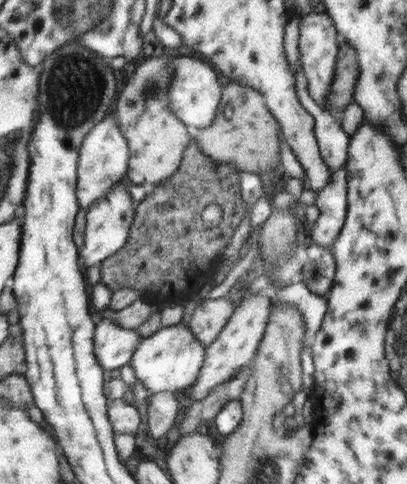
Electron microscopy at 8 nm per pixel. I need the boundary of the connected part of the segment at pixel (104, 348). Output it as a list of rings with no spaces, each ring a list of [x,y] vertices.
[[[111,318],[97,323],[96,354],[104,370],[121,369],[131,361],[143,337],[135,329],[115,324]]]

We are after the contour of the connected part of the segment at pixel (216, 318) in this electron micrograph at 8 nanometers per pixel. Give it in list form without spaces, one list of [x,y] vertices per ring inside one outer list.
[[[225,296],[201,300],[193,310],[189,322],[189,327],[197,340],[203,342],[207,347],[213,344],[235,314],[236,306],[237,303],[225,299]]]

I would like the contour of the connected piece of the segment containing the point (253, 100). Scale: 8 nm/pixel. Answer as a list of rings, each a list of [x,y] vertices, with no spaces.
[[[233,82],[222,88],[222,94],[223,101],[212,126],[192,132],[199,149],[213,162],[226,163],[239,170],[255,174],[273,171],[273,166],[281,164],[282,127],[268,110],[266,99],[252,87]]]

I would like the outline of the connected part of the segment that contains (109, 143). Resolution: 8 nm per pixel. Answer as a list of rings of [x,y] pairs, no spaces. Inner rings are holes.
[[[116,111],[109,114],[98,126],[93,128],[85,137],[80,151],[80,163],[78,166],[78,200],[83,209],[89,209],[101,198],[107,198],[111,190],[123,182],[128,176],[131,150],[125,134],[121,132],[117,120]]]

